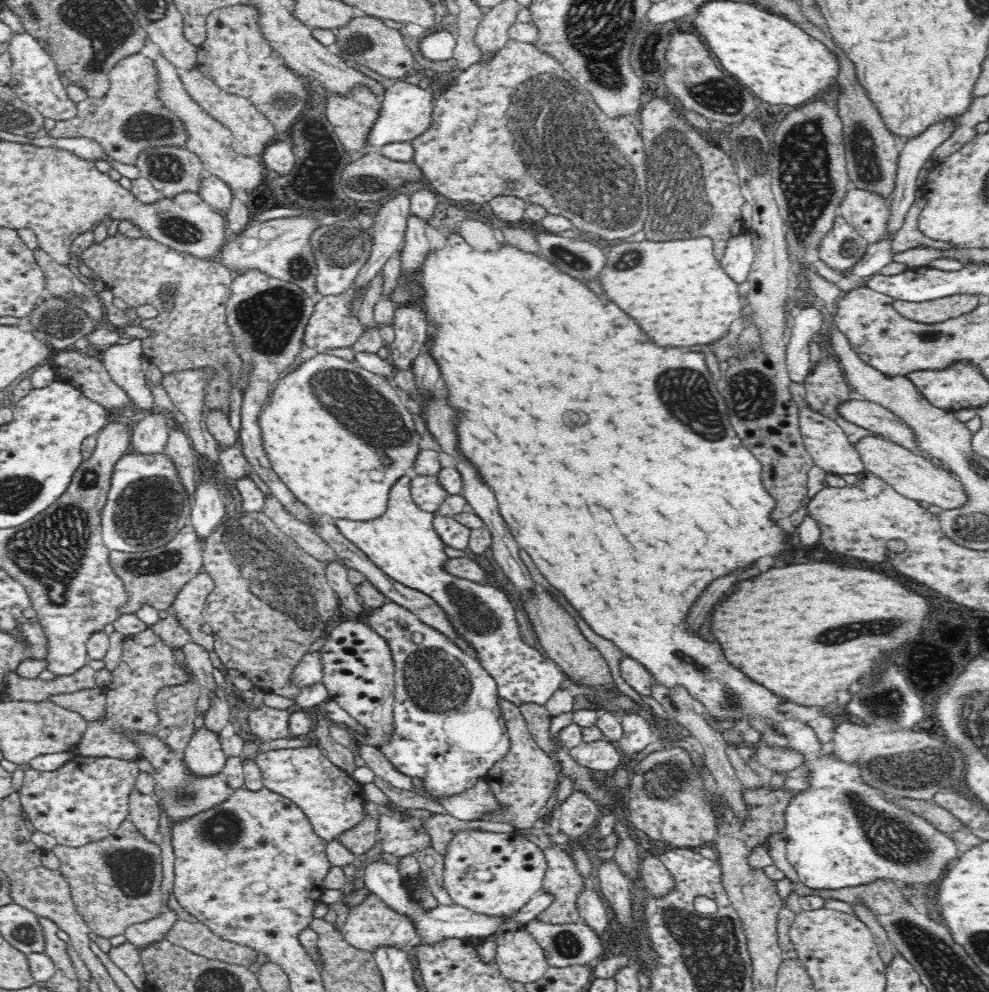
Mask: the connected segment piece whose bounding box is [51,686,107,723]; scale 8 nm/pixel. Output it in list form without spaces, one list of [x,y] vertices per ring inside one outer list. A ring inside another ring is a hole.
[[[97,686],[91,689],[72,694],[58,694],[52,696],[51,702],[69,711],[80,713],[87,722],[105,721],[107,699],[104,689]]]

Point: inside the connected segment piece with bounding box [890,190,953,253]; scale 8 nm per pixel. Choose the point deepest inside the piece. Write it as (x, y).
(909, 235)

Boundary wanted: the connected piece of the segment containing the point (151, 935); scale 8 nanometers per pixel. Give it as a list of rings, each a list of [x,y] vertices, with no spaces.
[[[166,909],[162,914],[158,914],[153,919],[146,922],[140,922],[128,926],[124,930],[127,940],[135,944],[138,948],[144,948],[152,942],[164,939],[166,930],[170,930],[170,926],[178,920],[179,914],[170,909]]]

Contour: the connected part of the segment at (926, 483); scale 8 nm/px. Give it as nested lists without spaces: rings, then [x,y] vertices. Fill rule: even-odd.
[[[873,434],[864,437],[855,444],[856,450],[864,463],[865,470],[873,472],[889,484],[896,492],[917,502],[924,501],[943,510],[957,510],[969,503],[969,494],[959,478],[948,468],[933,464],[930,459],[922,457],[919,452],[908,450],[899,443]]]

